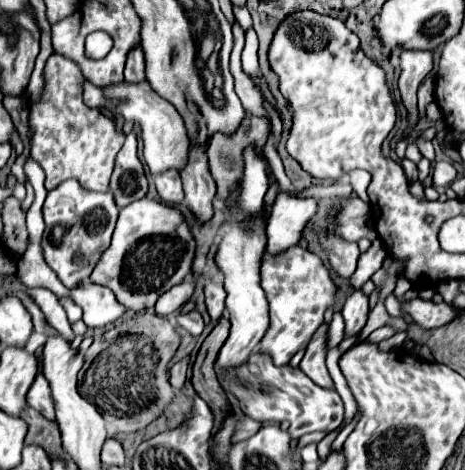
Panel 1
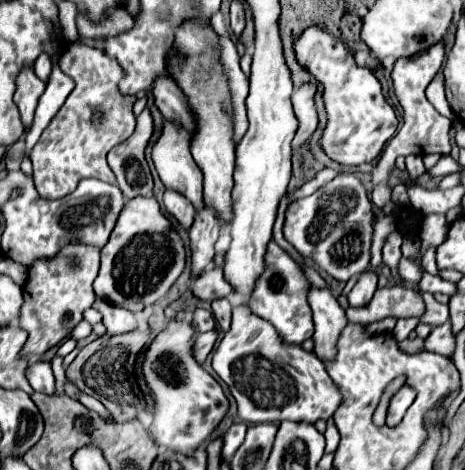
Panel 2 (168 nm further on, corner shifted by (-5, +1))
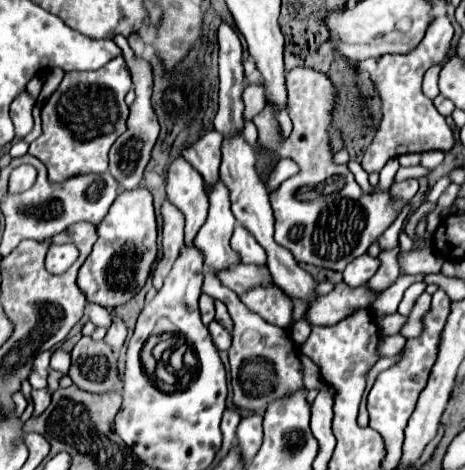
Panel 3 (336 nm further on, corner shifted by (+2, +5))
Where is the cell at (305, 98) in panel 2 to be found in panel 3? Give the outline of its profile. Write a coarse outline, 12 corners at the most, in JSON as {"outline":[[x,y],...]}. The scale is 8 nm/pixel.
{"outline":[[311,68],[285,74],[259,144],[299,172],[269,196],[275,240],[297,262],[343,272],[407,202],[365,194],[333,162],[337,90]]}

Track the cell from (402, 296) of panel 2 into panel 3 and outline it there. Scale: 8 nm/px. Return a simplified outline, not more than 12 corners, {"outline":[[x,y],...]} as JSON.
{"outline":[[341,282],[313,300],[303,318],[311,326],[333,326],[353,308],[369,308],[369,288]]}

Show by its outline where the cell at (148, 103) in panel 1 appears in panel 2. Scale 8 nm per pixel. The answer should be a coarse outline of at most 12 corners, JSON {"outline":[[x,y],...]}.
{"outline":[[164,120],[151,157],[164,186],[200,208],[202,176],[190,132]]}

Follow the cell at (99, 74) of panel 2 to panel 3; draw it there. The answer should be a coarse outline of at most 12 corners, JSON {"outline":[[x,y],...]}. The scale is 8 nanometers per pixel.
{"outline":[[123,56],[65,72],[29,154],[51,180],[107,170],[125,132]]}

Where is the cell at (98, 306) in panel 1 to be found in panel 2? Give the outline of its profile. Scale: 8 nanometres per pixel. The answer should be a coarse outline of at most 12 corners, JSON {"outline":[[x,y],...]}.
{"outline":[[96,298],[110,336],[138,328],[132,312]]}

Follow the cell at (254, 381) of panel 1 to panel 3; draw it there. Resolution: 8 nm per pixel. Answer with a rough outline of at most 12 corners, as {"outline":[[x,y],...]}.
{"outline":[[205,270],[233,322],[233,402],[259,410],[303,388],[285,330]]}

